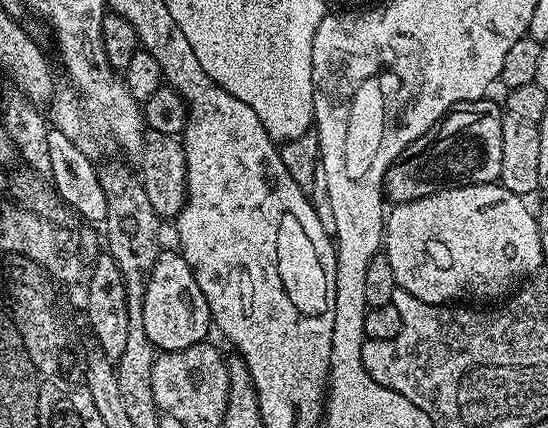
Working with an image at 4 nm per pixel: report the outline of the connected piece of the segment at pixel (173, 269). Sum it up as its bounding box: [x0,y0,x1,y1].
[143,252,210,352]

